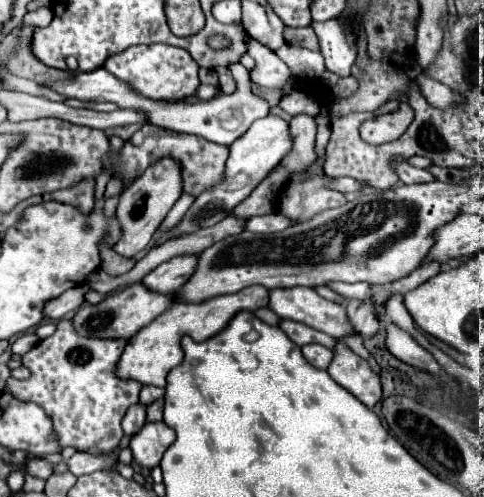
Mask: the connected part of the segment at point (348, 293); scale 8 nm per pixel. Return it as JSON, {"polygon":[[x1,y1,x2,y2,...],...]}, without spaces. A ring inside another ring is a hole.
{"polygon":[[329,283,329,287,345,299,369,299,371,291,369,283]]}

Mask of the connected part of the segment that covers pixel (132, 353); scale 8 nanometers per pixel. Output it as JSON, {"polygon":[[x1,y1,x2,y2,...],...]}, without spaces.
{"polygon":[[245,287,245,291,239,291,237,295,221,295,217,299,207,299,205,303,173,303,169,311,161,313,157,319,153,319,149,325,137,331,133,339,129,339,117,365,117,373,125,379,133,377,143,385,165,387,167,373,183,361,184,354,180,345,183,335,189,335,193,341,207,341,209,337,223,331,235,313,239,311,255,313,259,307,267,305,269,289,265,287]]}

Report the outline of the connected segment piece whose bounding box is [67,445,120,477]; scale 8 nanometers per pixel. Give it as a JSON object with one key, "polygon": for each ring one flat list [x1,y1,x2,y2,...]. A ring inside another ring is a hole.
{"polygon":[[119,445,109,455,102,455,99,457,92,456,88,453,77,452,67,461,67,467,69,471,77,477,95,471,101,471,110,467,118,460,119,452]]}

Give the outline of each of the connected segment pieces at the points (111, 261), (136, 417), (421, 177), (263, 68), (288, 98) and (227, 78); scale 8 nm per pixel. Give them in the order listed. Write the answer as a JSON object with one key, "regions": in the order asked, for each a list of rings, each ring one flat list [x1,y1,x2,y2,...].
{"regions":[[[101,245,101,269,107,273,107,275,118,276,131,270,135,265,133,258,125,258,115,253,115,251,108,245]],[[135,403,133,407,129,407,129,411,125,413,121,425,123,425,123,433,125,435,135,435,139,431,141,425,145,425,145,405,143,403]],[[407,161,397,163,397,175,399,175,399,179,401,179,405,185,435,181,435,177,433,177,427,169,417,169,417,167,411,167]],[[247,35,247,45,249,45,249,55,255,59,255,69,249,73,251,81,261,87,283,87,291,77,289,67,285,67,285,63,271,49,257,43,249,35]],[[293,91,291,95,285,95,279,105,289,115,305,113,305,115,313,115,315,117,319,113,319,109,321,109,319,101,315,101,313,97,309,97,307,93,301,93,301,91]],[[219,67,219,69,217,69,217,75,219,75,219,89,221,89,225,95,231,95,231,93,237,91,235,79,233,79,233,75,231,75,229,69]]]}

